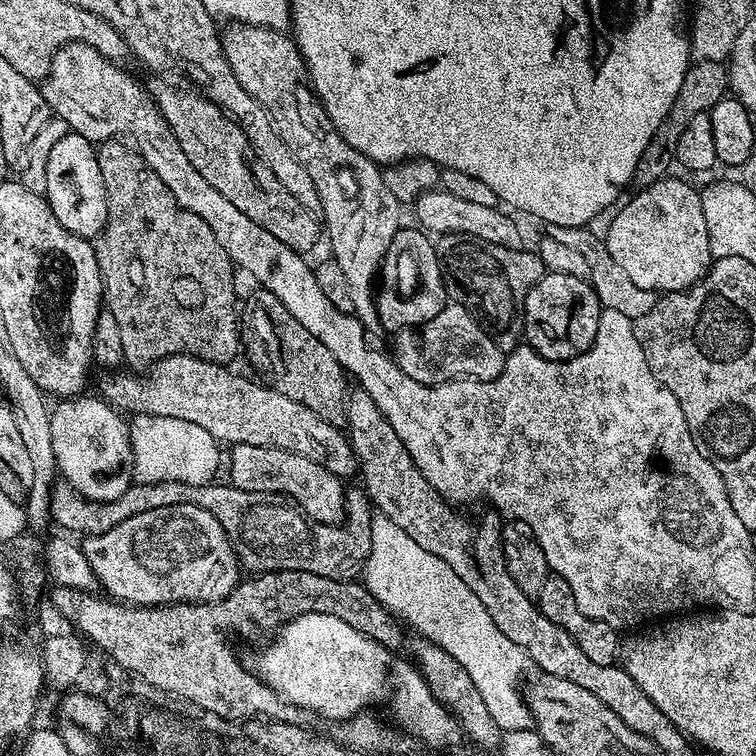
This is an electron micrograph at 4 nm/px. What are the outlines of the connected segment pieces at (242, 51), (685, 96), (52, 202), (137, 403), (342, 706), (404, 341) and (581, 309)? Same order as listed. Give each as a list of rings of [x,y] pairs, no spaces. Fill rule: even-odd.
[[[232,22],[229,25],[222,32],[226,62],[230,62],[234,78],[242,82],[242,90],[246,90],[250,98],[257,100],[268,111],[272,125],[278,134],[282,134],[286,146],[290,146],[298,162],[306,166],[314,182],[314,190],[318,190],[318,212],[322,217],[326,244],[328,240],[332,256],[344,275],[348,296],[352,299],[351,311],[359,316],[365,329],[372,330],[378,324],[374,285],[386,250],[394,234],[402,227],[401,202],[397,196],[390,194],[381,165],[354,150],[350,142],[338,134],[334,122],[330,122],[326,110],[312,91],[308,68],[295,39],[262,24]]]
[[[701,60],[689,67],[686,78],[682,78],[682,90],[678,90],[674,98],[674,106],[670,106],[662,126],[654,130],[654,138],[650,138],[650,146],[646,146],[646,150],[642,150],[642,158],[638,158],[638,166],[632,175],[632,184],[637,189],[654,186],[654,182],[665,179],[671,173],[668,171],[674,168],[678,138],[682,138],[682,130],[690,126],[690,118],[694,118],[694,114],[699,112],[711,110],[719,100],[725,99],[728,91],[728,70],[721,61]]]
[[[68,130],[60,135],[58,142],[54,142],[50,158],[46,158],[46,190],[43,195],[54,216],[68,230],[85,238],[99,237],[108,217],[108,199],[96,154],[93,141]]]
[[[174,354],[151,365],[143,374],[136,370],[104,374],[98,392],[124,414],[165,416],[194,422],[194,426],[202,426],[206,434],[224,446],[249,444],[255,448],[280,448],[283,452],[302,454],[310,458],[310,462],[326,466],[326,470],[335,476],[357,475],[358,461],[352,441],[337,425],[323,420],[314,414],[314,410],[302,406],[302,402],[278,394],[278,390],[267,383],[255,384],[232,370],[197,356]]]
[[[307,612],[280,625],[272,638],[257,654],[254,671],[265,684],[269,684],[287,703],[296,705],[297,709],[304,711],[305,708],[308,712],[317,712],[328,720],[339,722],[371,709],[371,704],[382,703],[392,692],[392,712],[397,720],[395,723],[407,735],[414,736],[423,743],[425,740],[432,748],[452,748],[462,740],[460,723],[452,717],[448,707],[432,693],[430,686],[421,676],[419,667],[412,662],[407,664],[404,660],[396,660],[392,664],[393,653],[389,648],[385,644],[379,644],[374,638],[365,636],[354,626],[350,626],[350,622],[334,618],[334,614]]]
[[[452,302],[445,306],[429,324],[423,325],[419,331],[411,328],[399,329],[395,333],[396,352],[394,351],[397,366],[410,378],[430,385],[444,384],[448,380],[459,380],[461,378],[469,380],[493,380],[498,378],[498,374],[502,374],[504,369],[506,353],[493,342],[492,333],[488,331],[487,327],[475,315],[472,317],[467,311],[471,312],[463,303]]]
[[[545,271],[542,279],[530,290],[530,294],[526,294],[522,313],[524,318],[523,339],[527,347],[533,348],[542,358],[569,360],[585,352],[595,342],[601,311],[602,305],[598,294],[585,277]]]

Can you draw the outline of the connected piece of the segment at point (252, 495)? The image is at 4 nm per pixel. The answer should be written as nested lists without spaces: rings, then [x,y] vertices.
[[[57,482],[52,486],[52,511],[51,519],[57,520],[65,533],[76,531],[84,532],[85,537],[97,536],[106,530],[114,530],[126,518],[134,518],[136,512],[149,512],[159,508],[169,508],[179,504],[193,504],[204,510],[210,510],[221,525],[224,533],[238,549],[241,565],[245,569],[256,568],[257,573],[281,572],[282,570],[294,570],[295,572],[313,572],[322,578],[334,578],[335,580],[355,581],[363,573],[364,564],[368,561],[370,554],[370,526],[374,515],[374,505],[368,498],[363,487],[349,487],[346,492],[346,525],[338,524],[318,524],[308,519],[299,508],[280,498],[273,498],[267,492],[247,492],[232,487],[231,483],[216,484],[187,484],[186,482],[158,482],[157,484],[133,483],[126,490],[126,494],[121,494],[119,498],[114,498],[110,502],[98,502],[88,500],[74,486],[67,482]]]

